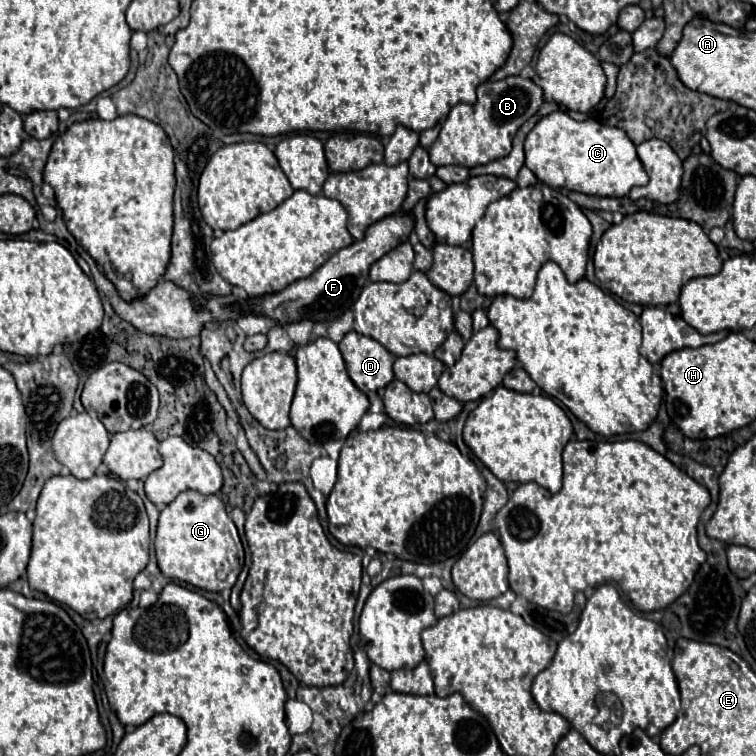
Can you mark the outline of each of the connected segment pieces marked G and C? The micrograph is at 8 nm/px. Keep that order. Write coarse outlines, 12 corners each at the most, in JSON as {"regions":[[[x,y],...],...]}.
{"regions":[[[180,493],[162,509],[162,575],[234,587],[242,542],[224,501]],[[552,111],[526,167],[552,187],[624,197],[648,183],[630,137]]]}

